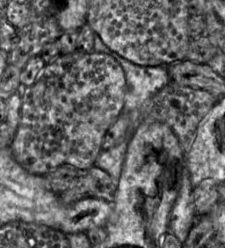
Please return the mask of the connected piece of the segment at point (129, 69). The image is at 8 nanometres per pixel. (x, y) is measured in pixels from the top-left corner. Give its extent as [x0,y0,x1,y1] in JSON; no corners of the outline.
[93,34,170,114]

